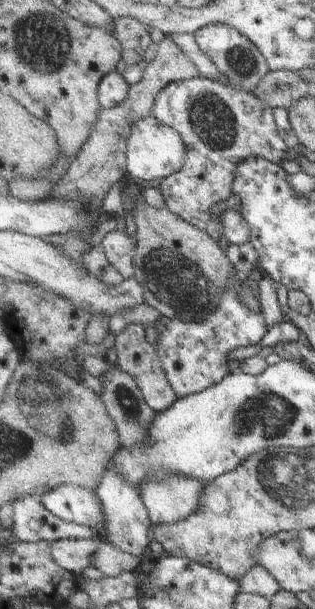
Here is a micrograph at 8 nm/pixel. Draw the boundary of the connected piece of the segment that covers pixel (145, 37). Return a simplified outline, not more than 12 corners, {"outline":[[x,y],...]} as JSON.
{"outline":[[135,18],[115,21],[126,66],[139,64],[154,44]]}

